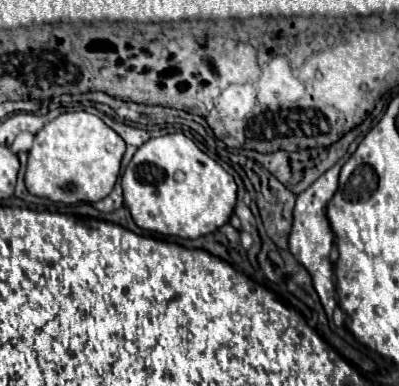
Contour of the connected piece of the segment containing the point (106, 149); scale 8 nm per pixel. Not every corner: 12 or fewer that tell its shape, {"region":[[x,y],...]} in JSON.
{"region":[[65,112],[35,134],[27,190],[99,202],[117,182],[123,138]]}

